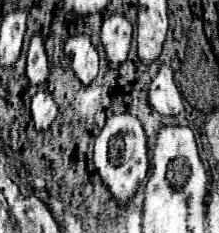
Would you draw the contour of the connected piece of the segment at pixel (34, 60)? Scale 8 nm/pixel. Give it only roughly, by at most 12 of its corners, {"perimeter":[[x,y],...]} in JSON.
{"perimeter":[[41,36],[27,50],[25,76],[31,86],[45,84],[49,62]]}

